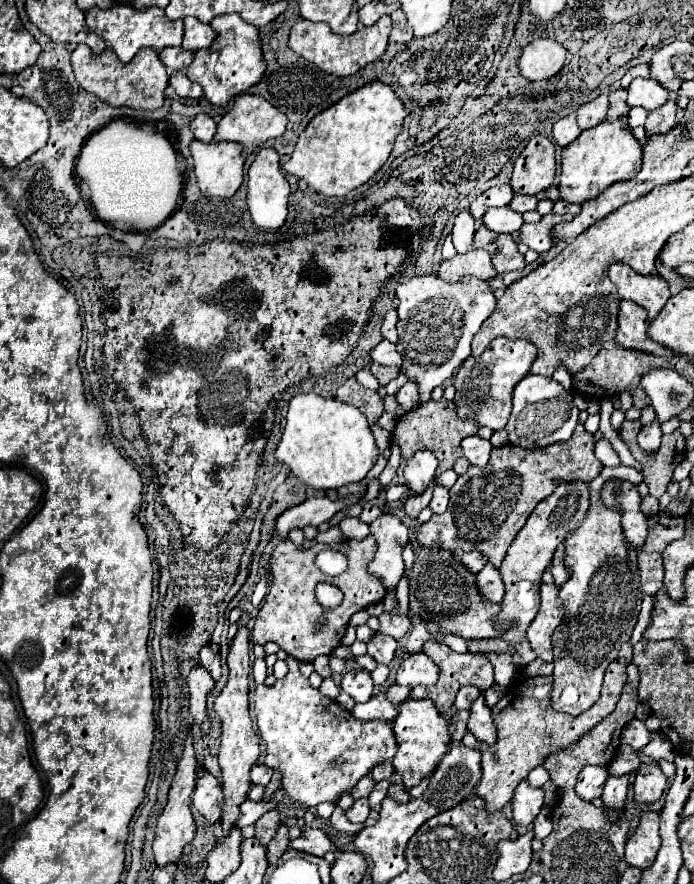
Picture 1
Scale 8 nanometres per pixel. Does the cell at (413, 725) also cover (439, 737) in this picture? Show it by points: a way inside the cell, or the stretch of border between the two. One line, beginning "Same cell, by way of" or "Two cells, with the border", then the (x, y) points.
Same cell, by way of (426, 729)

